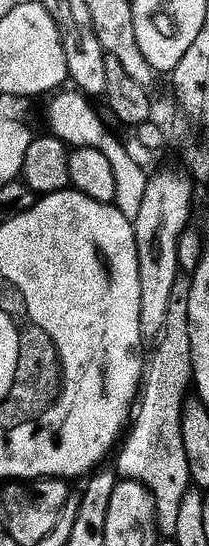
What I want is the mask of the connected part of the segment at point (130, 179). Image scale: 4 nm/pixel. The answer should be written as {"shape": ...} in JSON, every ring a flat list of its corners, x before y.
{"shape":[[75,89,58,92,51,100,49,107,49,127,54,136,63,140,72,148,87,147,98,149,103,157,110,162,115,178,116,201,118,207,128,220,135,221,145,198,145,191,149,181,146,172,138,161,129,153,128,149,109,131,96,109,90,104,90,98]]}

